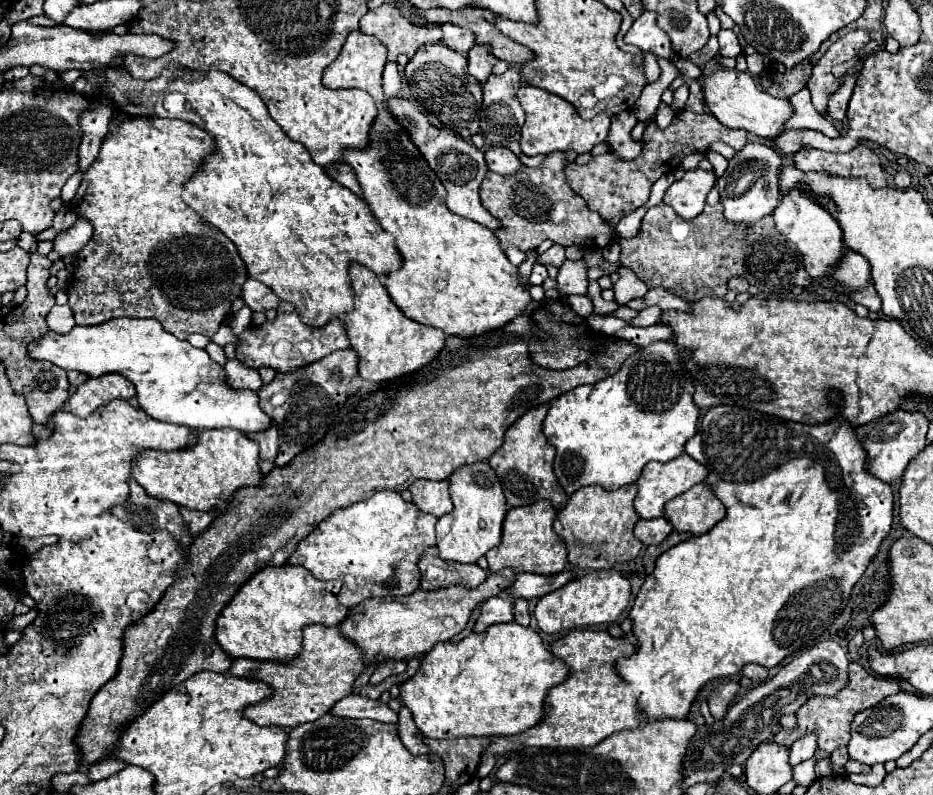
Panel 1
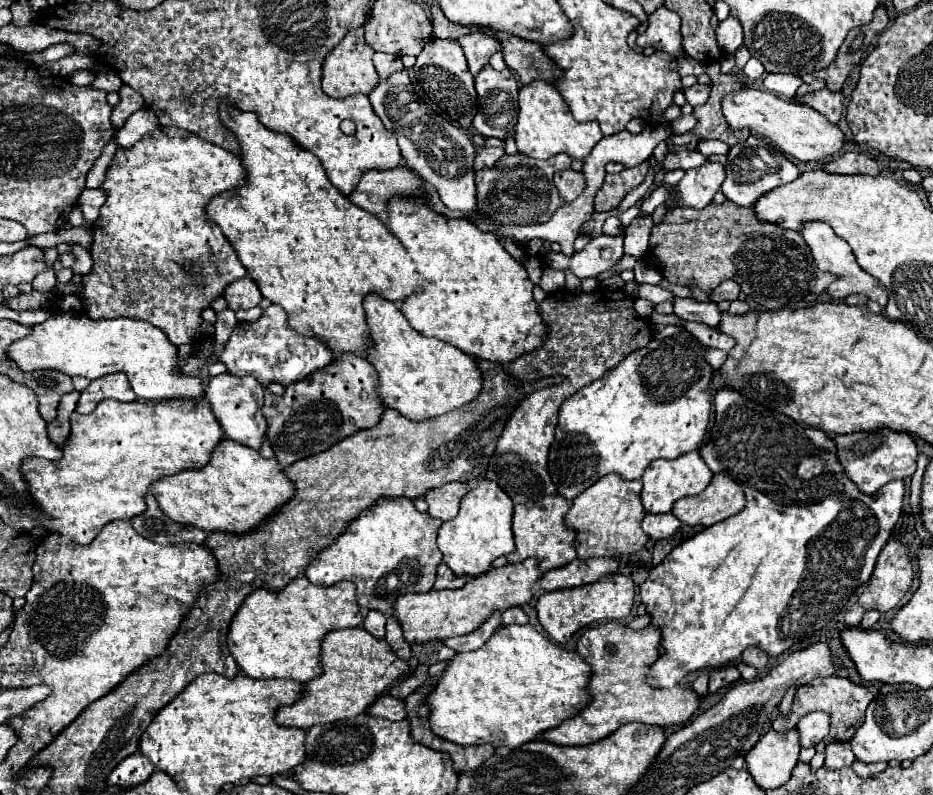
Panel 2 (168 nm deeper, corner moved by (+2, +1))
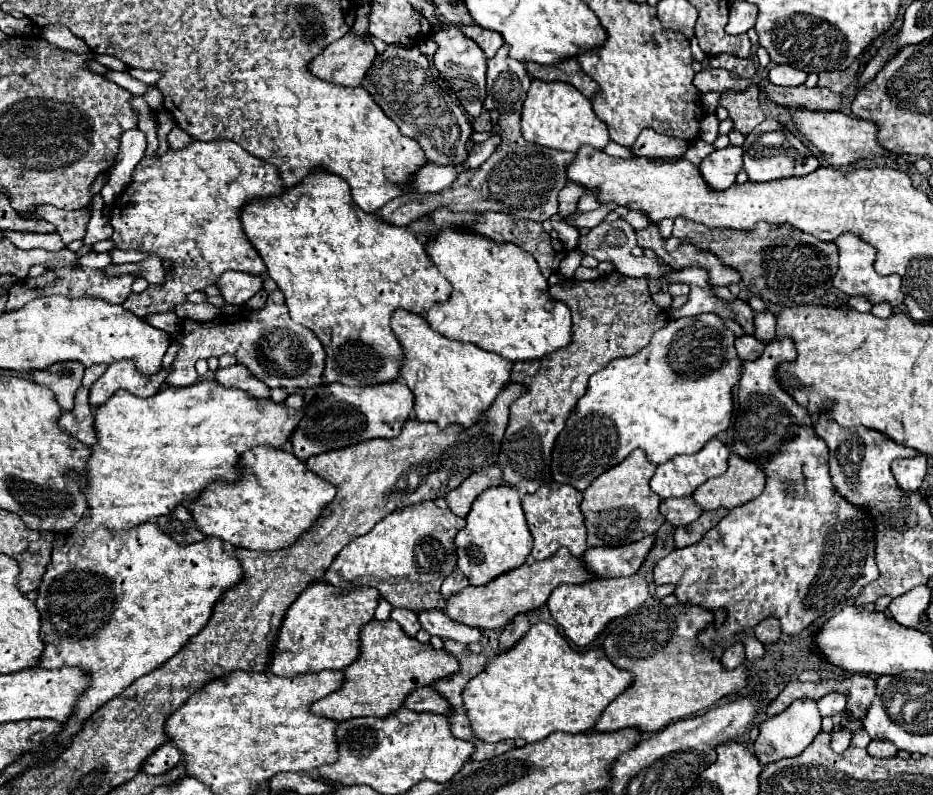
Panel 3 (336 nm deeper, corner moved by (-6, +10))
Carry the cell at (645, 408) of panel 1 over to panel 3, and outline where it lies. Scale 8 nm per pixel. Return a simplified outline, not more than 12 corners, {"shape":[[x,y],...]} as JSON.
{"shape":[[715,314],[593,374],[553,446],[583,492],[731,424],[743,372]]}

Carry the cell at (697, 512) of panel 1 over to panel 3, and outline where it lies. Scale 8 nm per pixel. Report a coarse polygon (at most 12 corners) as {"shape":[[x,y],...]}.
{"shape":[[731,452],[729,470],[693,492],[703,510],[731,510],[763,492],[765,472]]}

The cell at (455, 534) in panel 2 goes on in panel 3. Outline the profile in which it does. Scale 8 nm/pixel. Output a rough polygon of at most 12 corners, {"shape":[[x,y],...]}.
{"shape":[[515,488],[485,490],[455,538],[457,568],[485,586],[527,562]]}

